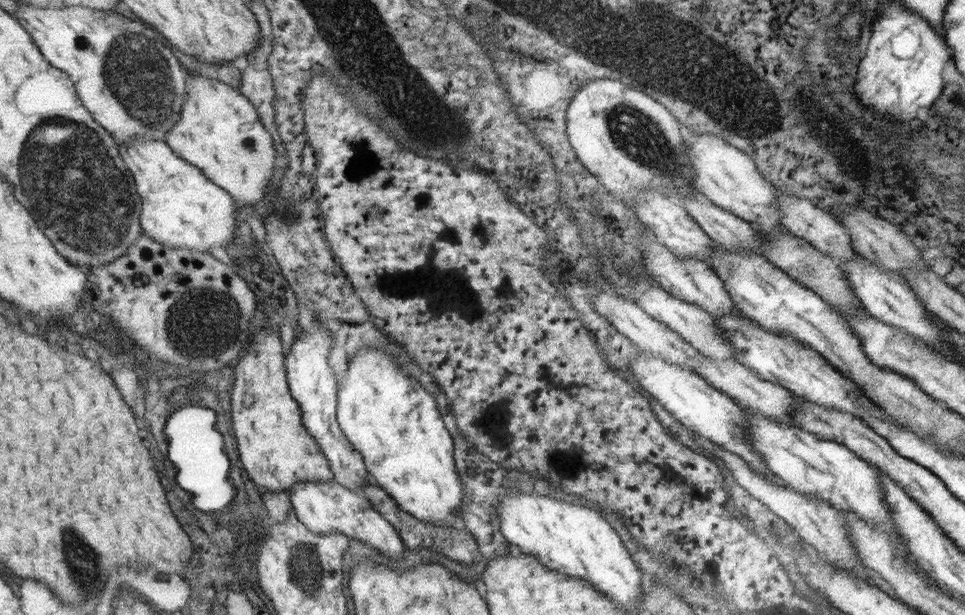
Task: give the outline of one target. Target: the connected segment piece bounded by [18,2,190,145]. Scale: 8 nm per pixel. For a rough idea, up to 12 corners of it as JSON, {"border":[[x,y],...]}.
{"border":[[94,7],[18,18],[116,140],[167,140],[190,72]]}

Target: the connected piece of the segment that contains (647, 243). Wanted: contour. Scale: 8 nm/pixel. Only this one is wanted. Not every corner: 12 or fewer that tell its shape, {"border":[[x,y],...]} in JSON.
{"border":[[651,231],[640,246],[646,271],[714,317],[733,314],[725,283],[708,263],[679,258]]}

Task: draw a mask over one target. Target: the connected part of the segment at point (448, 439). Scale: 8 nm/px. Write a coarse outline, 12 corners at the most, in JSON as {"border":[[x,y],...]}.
{"border":[[374,347],[350,357],[342,429],[400,509],[460,517],[430,392]]}

